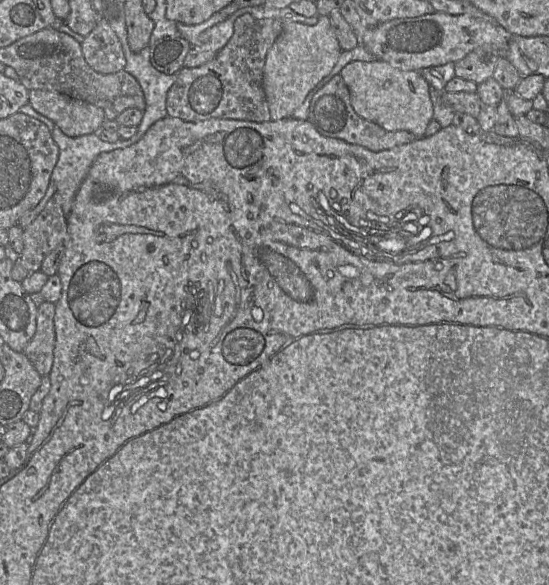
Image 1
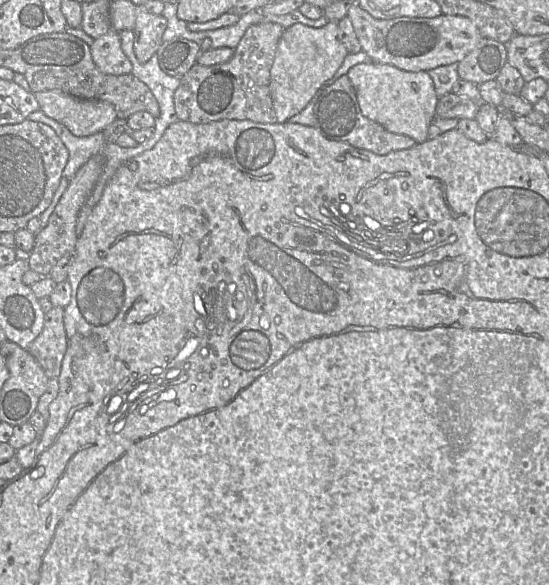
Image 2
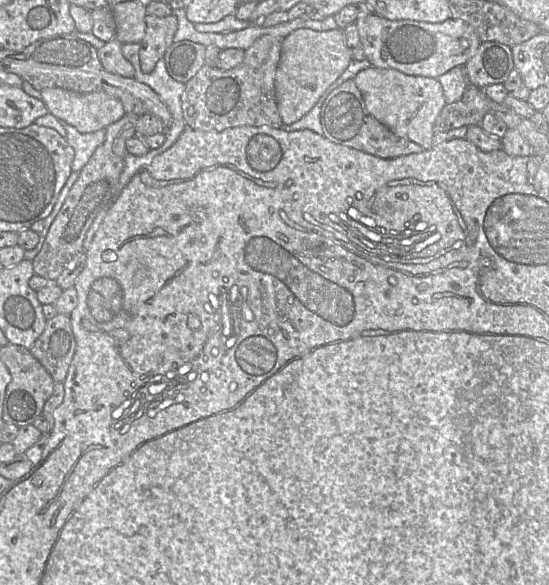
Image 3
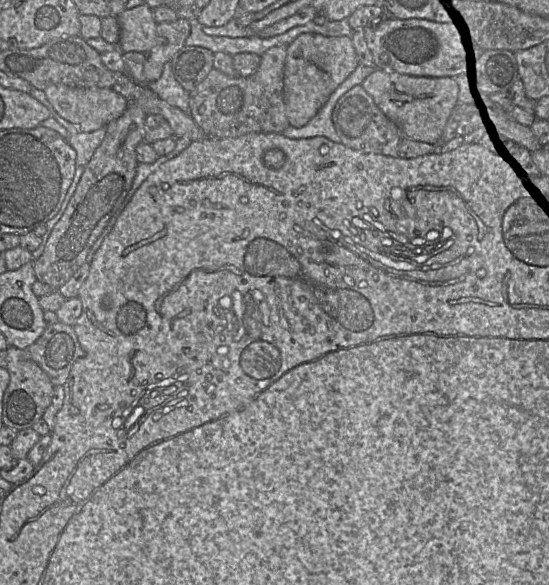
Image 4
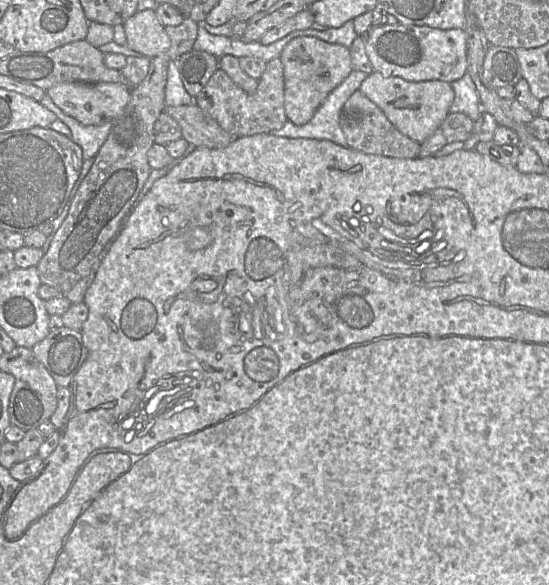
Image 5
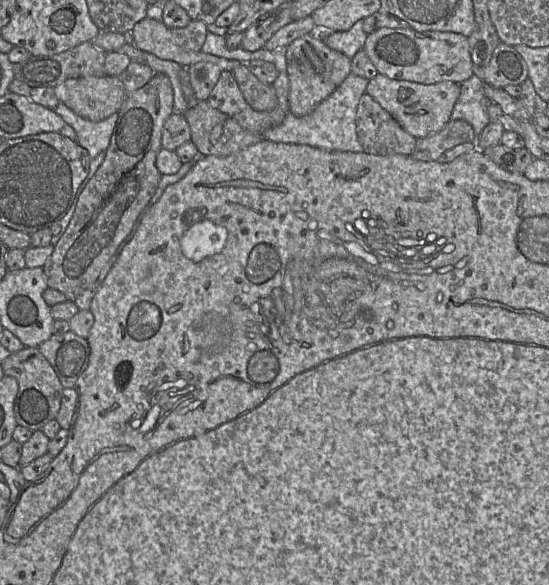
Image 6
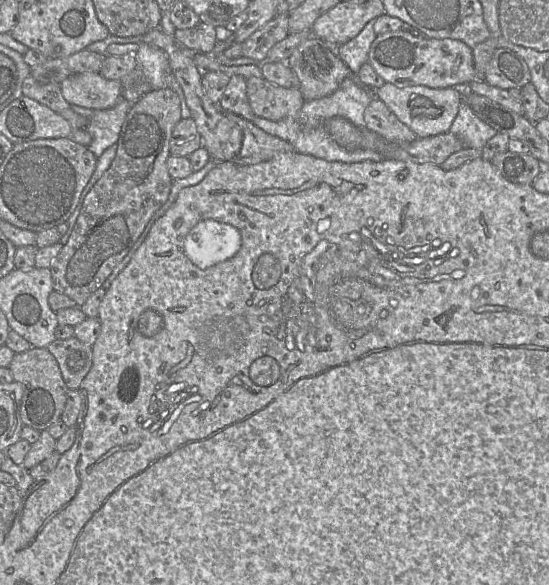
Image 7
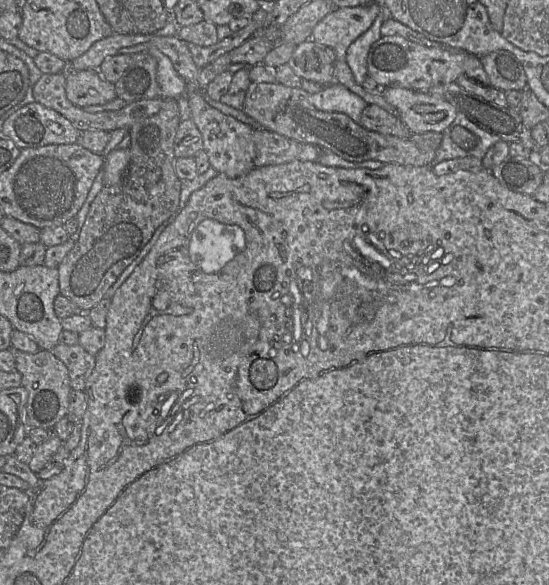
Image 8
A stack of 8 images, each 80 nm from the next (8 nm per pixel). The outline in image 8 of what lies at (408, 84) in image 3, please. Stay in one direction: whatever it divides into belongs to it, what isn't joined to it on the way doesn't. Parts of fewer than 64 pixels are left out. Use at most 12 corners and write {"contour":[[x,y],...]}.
{"contour":[[426,91],[383,96],[413,134],[443,133],[458,113]]}

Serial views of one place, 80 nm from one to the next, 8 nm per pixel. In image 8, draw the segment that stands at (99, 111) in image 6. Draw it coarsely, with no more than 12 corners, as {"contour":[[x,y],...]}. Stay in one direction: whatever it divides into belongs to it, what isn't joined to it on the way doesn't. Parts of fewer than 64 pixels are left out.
{"contour":[[99,70],[73,71],[65,92],[77,107],[104,105],[115,85]]}

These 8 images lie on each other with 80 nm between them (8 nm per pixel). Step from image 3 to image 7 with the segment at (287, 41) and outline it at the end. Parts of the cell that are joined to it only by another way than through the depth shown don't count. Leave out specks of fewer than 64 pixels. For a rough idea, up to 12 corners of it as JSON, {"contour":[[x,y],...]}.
{"contour":[[310,36],[286,61],[305,101],[332,94],[351,75]]}

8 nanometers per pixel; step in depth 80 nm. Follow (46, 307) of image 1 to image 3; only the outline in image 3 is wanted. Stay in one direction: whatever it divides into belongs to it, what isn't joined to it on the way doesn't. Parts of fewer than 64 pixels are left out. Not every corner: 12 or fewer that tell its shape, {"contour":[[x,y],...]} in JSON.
{"contour":[[57,313],[29,351],[63,383],[76,351],[70,317]]}

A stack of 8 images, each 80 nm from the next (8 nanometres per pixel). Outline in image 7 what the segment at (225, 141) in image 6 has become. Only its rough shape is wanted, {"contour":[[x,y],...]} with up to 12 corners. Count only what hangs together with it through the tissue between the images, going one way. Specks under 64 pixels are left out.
{"contour":[[234,113],[222,114],[243,132],[232,160],[252,165],[296,151],[290,142],[268,134]]}

